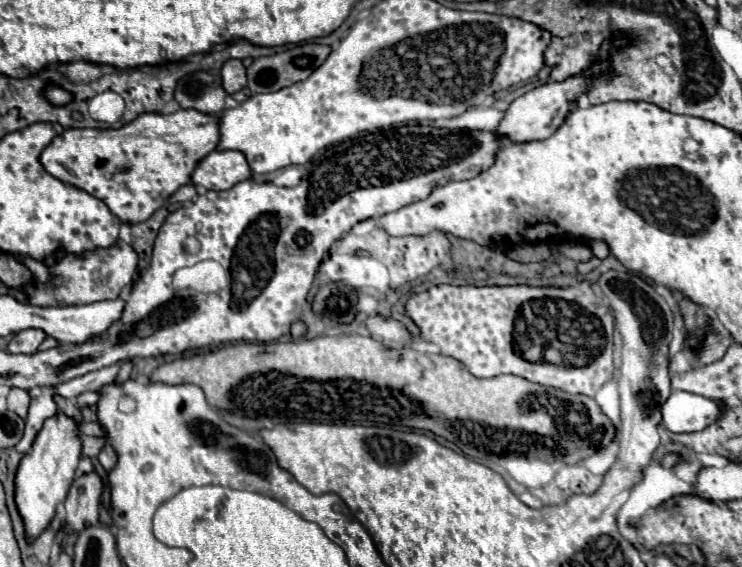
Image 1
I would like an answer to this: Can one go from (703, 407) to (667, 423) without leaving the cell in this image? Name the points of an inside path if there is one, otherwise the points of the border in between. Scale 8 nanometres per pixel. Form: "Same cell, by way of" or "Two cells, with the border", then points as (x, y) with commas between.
Same cell, by way of (685, 409)

